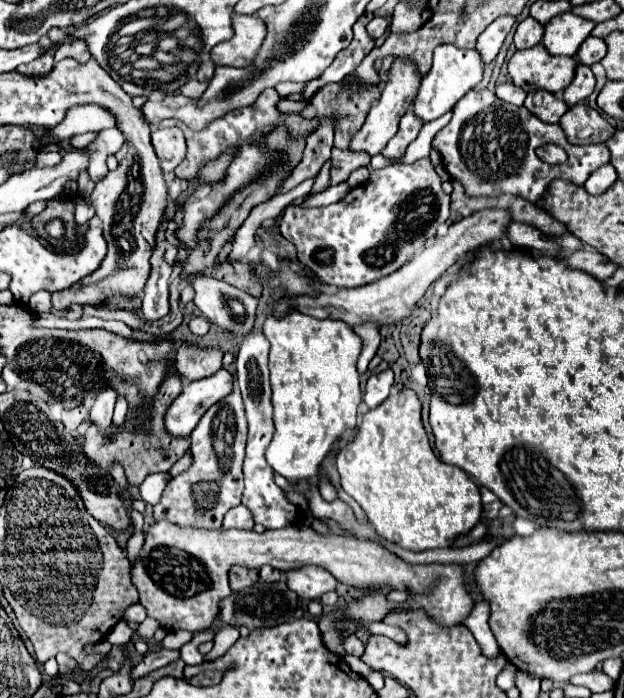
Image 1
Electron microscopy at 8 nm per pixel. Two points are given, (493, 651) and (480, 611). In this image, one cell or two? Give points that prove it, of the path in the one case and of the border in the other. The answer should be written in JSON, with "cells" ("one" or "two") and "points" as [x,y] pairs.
{"cells":"one","points":[[478,631]]}

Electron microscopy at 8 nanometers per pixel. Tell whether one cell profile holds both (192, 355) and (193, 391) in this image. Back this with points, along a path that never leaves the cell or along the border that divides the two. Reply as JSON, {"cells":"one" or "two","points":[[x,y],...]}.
{"cells":"two","points":[[184,382],[193,382],[194,380],[199,380],[200,378],[208,377],[209,375],[216,373],[220,368],[223,367]]}

